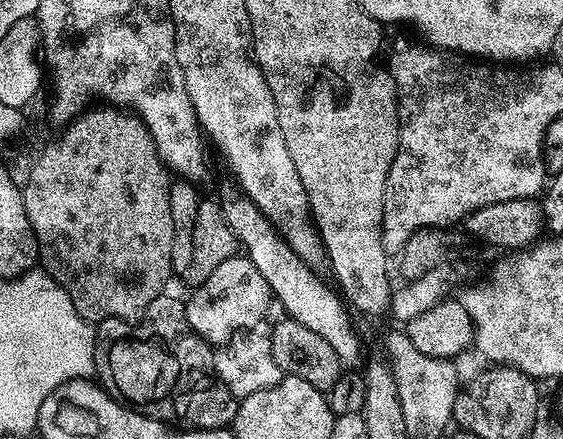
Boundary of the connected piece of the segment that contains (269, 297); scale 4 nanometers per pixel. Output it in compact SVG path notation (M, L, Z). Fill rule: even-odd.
M236 256L225 260L205 280L205 284L194 287L190 291L191 299L186 299L187 319L203 339L218 348L228 342L235 334L244 330L256 329L267 317L267 309L273 301L273 295L265 276L253 268L253 264L245 256Z

